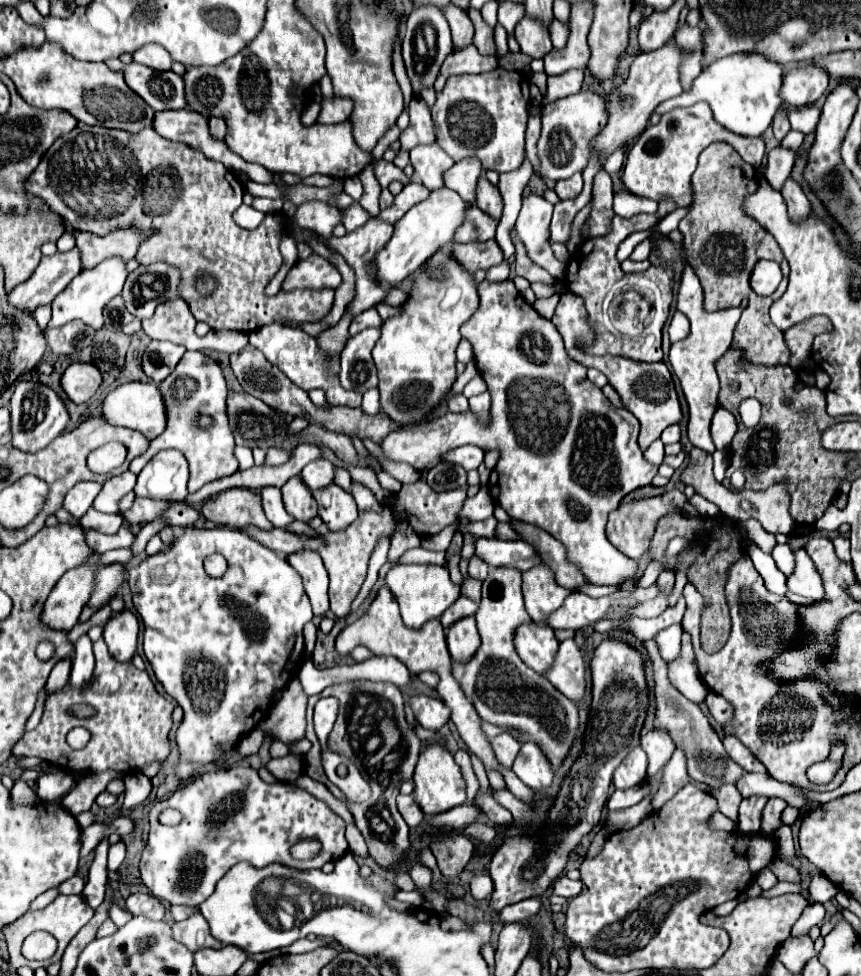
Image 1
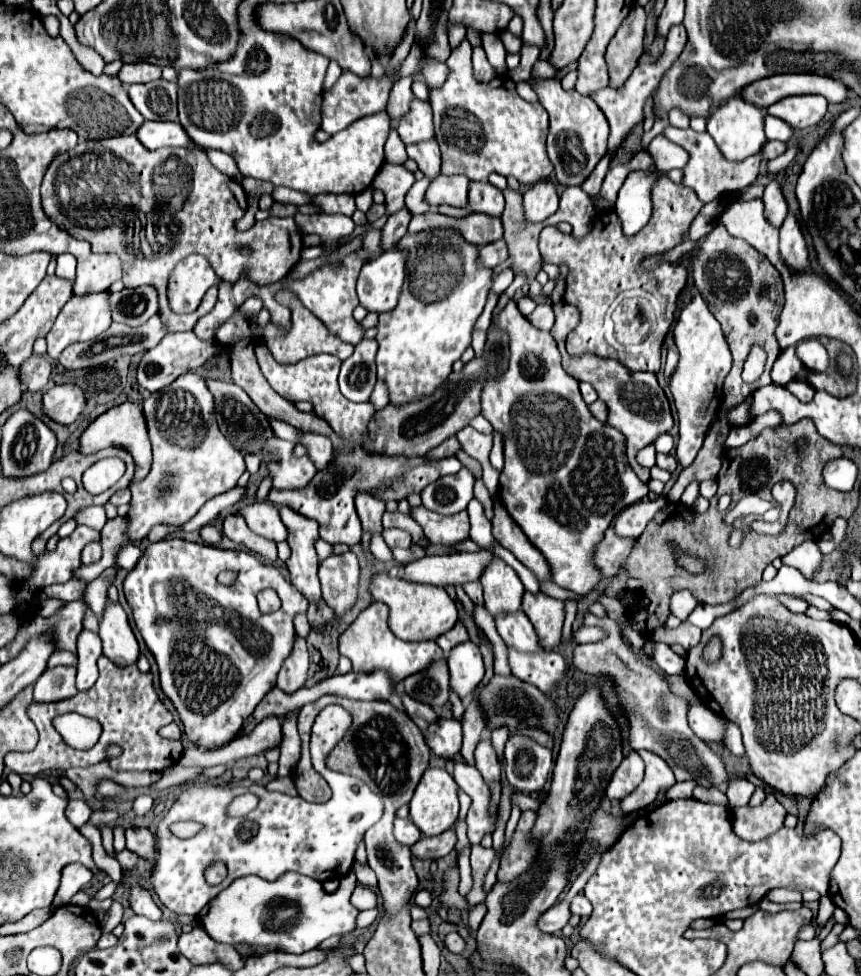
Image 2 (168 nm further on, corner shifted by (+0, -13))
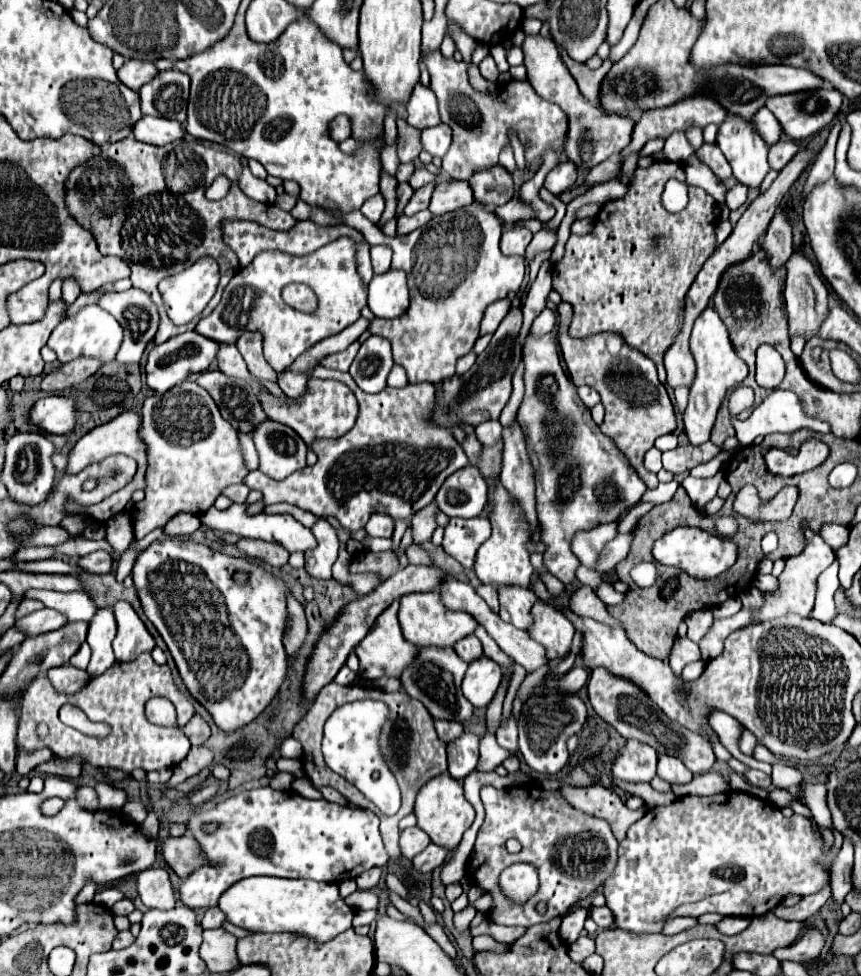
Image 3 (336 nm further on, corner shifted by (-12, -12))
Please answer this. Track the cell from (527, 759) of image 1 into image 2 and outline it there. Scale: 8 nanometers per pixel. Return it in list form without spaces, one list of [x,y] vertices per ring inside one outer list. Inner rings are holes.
[[[520,733],[506,741],[504,757],[508,783],[520,793],[540,791],[554,767],[552,751]]]

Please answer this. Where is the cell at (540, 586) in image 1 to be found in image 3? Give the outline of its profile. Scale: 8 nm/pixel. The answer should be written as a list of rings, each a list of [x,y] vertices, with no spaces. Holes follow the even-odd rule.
[[[536,600],[532,608],[534,626],[530,628],[530,636],[540,642],[546,648],[548,660],[564,658],[570,652],[574,626],[572,622],[550,604],[544,604],[542,600]]]

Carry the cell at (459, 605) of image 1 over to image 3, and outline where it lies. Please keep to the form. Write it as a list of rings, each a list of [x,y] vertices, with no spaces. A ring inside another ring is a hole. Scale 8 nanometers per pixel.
[[[472,634],[472,636],[466,636],[464,640],[458,640],[456,644],[454,644],[454,650],[456,650],[456,654],[462,658],[462,660],[466,660],[466,662],[470,662],[472,658],[476,660],[476,658],[480,658],[482,656],[482,644],[480,644],[480,640]]]

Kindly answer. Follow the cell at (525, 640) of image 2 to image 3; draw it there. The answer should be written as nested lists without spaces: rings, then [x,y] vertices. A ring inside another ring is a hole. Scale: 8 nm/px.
[[[504,586],[498,590],[500,594],[500,618],[520,630],[530,630],[532,620],[532,604],[536,594],[530,588],[520,586]]]

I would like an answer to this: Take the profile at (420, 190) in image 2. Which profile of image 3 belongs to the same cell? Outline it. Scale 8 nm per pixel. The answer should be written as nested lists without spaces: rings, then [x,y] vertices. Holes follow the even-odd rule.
[[[418,168],[416,172],[414,172],[414,176],[410,178],[410,186],[414,188],[414,190],[418,190],[418,188],[422,188],[424,184],[430,184],[430,182],[436,182],[438,180],[438,176],[436,174],[432,174],[430,170],[426,170],[426,168]]]

